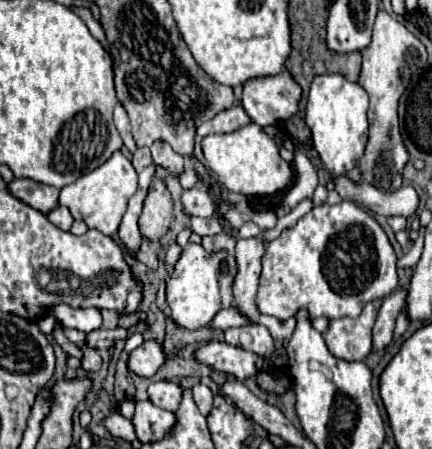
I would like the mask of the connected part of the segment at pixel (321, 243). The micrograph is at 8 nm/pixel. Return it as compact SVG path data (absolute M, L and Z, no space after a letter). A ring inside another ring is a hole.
M341 201L333 207L323 203L319 207L313 207L305 217L297 221L293 229L285 231L265 247L259 293L255 301L261 313L273 315L277 319L289 319L299 307L305 307L313 317L341 319L357 317L367 303L389 297L397 285L399 279L395 251L383 227L373 219L373 215L351 201Z

